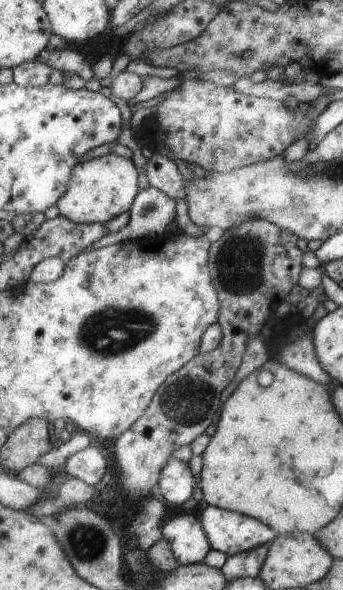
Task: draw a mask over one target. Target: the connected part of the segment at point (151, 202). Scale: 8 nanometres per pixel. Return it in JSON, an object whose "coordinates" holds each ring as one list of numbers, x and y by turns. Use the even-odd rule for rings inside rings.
{"coordinates":[[150,185,138,196,129,224,119,232,98,240,98,244,93,244,82,253,125,241,139,241,162,235,170,229,170,224,175,224,177,218,183,216,182,213,183,209,178,201]]}

